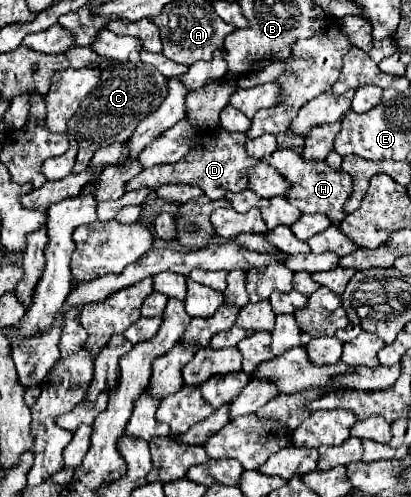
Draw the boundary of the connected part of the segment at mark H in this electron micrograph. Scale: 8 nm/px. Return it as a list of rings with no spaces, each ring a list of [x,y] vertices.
[[[276,150],[266,158],[290,184],[288,198],[290,202],[306,202],[306,212],[308,214],[326,214],[332,218],[332,222],[342,222],[346,218],[344,204],[352,194],[352,176],[344,170],[334,170],[328,166],[326,160],[316,162],[316,160],[304,160],[298,152],[294,150]]]

